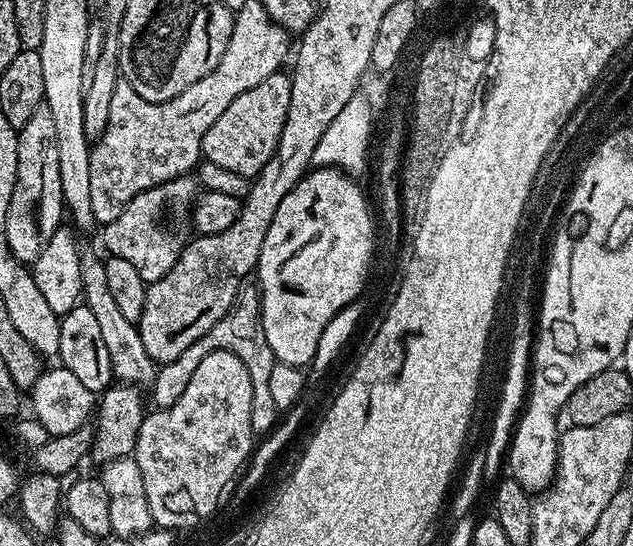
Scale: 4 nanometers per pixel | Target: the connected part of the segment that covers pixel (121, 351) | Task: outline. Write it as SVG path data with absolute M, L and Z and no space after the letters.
M87 248L81 249L80 267L82 268L82 284L84 285L82 298L90 308L90 312L94 312L94 316L98 320L102 340L106 343L106 352L110 352L113 379L124 384L139 384L144 388L151 387L152 382L156 379L157 363L152 361L152 357L148 355L146 347L142 344L139 325L126 320L126 316L122 316L122 311L118 309L114 296L110 296L110 288L106 285L104 258Z

